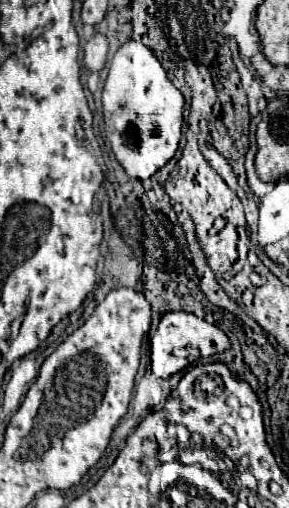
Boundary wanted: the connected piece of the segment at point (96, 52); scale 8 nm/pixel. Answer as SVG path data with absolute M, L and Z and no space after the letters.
M95 34L85 44L85 66L89 70L101 70L107 60L107 38L103 34Z

